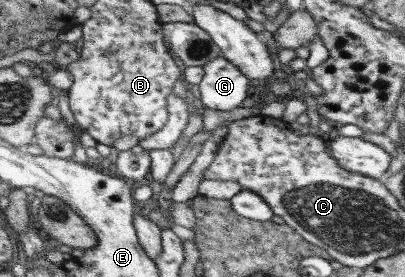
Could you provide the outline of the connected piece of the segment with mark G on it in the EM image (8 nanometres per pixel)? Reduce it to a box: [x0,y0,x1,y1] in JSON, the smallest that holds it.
[199,55,251,110]

